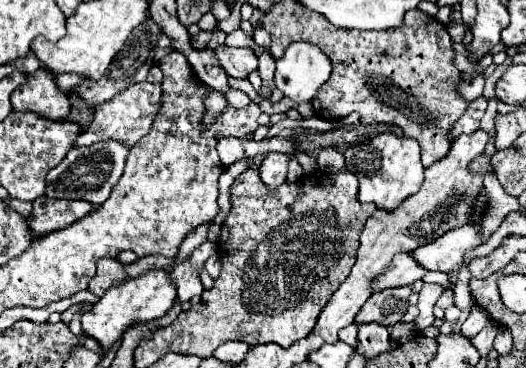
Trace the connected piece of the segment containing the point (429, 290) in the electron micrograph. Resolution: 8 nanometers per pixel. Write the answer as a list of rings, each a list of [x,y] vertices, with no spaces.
[[[423,284],[421,292],[419,292],[419,318],[415,322],[416,330],[423,331],[423,328],[430,327],[433,323],[433,306],[437,302],[437,298],[441,296],[443,288],[439,284]]]

